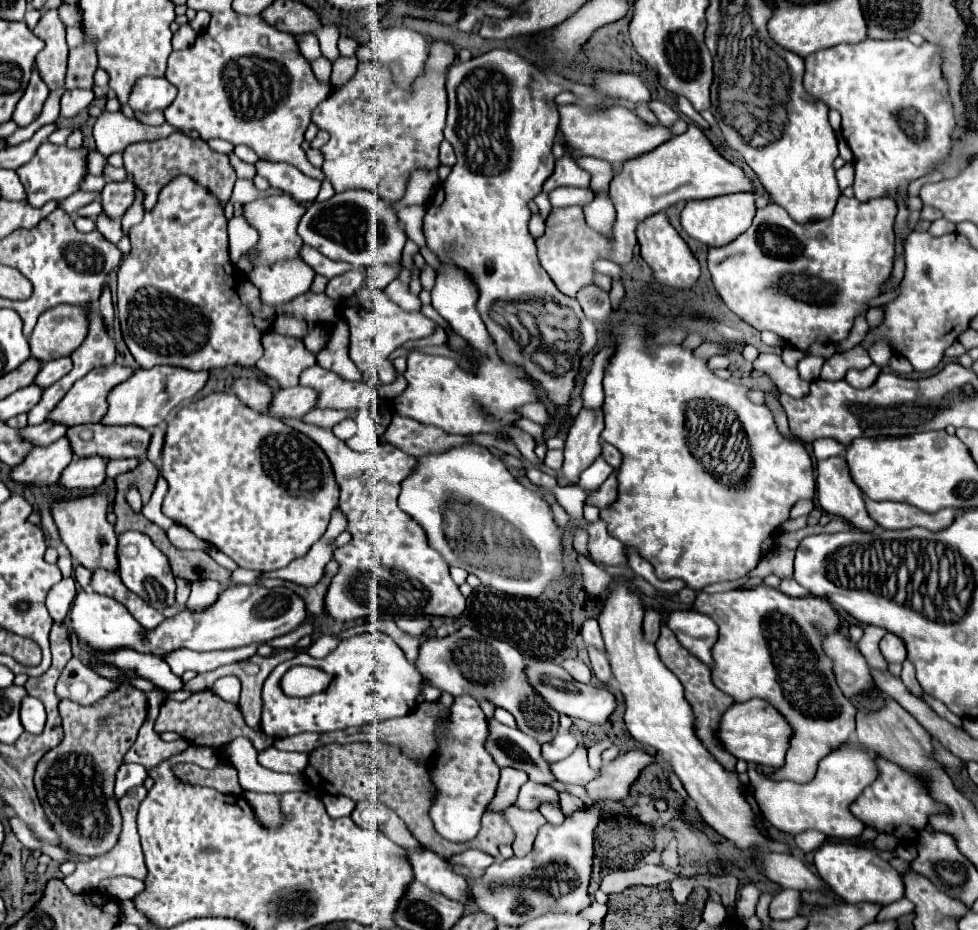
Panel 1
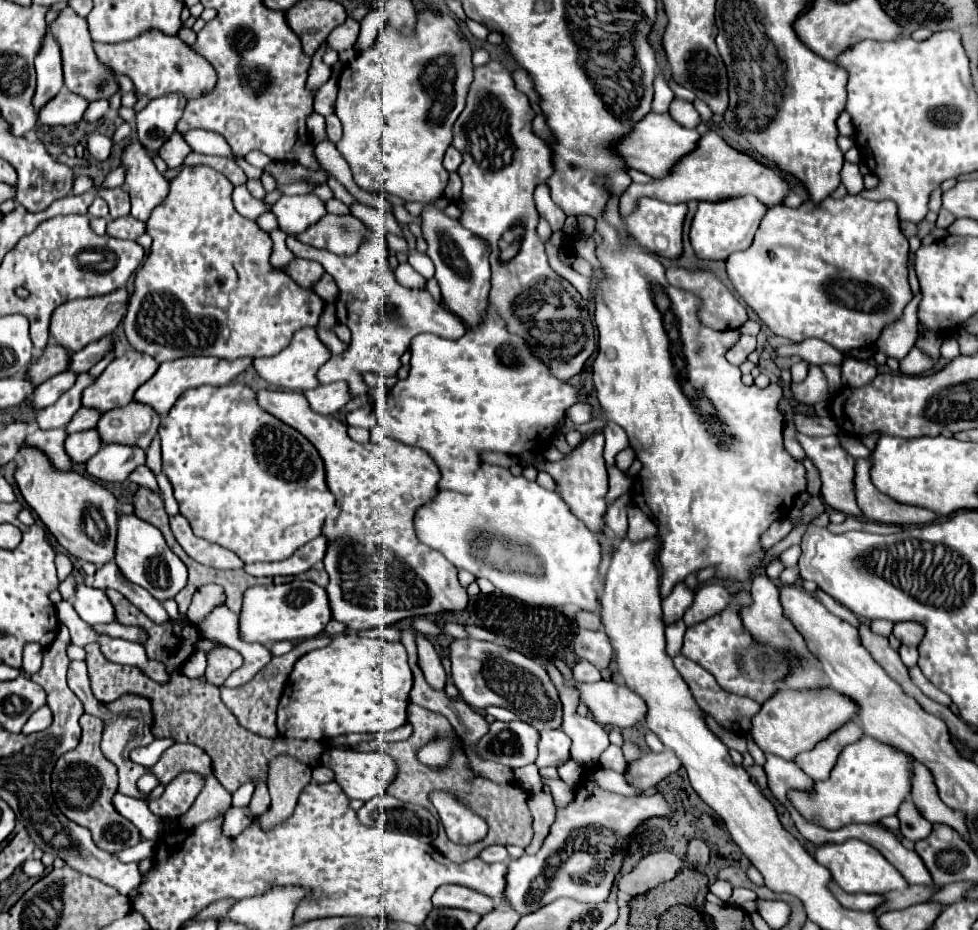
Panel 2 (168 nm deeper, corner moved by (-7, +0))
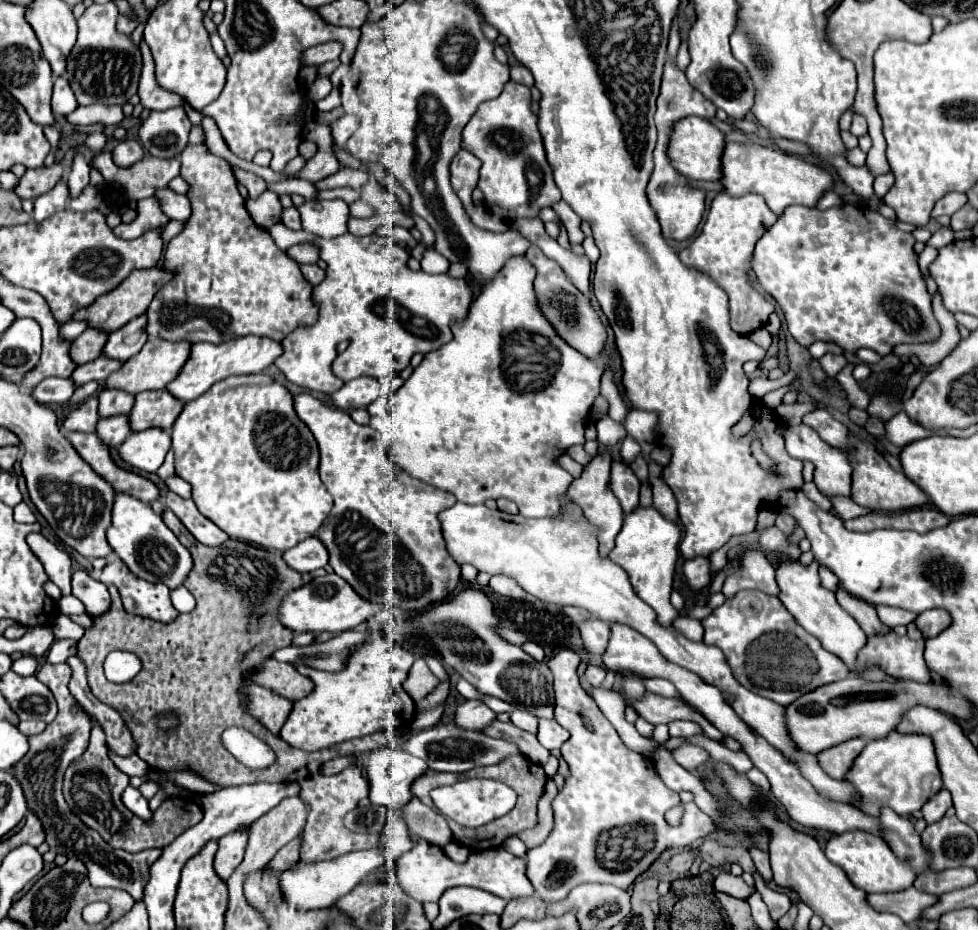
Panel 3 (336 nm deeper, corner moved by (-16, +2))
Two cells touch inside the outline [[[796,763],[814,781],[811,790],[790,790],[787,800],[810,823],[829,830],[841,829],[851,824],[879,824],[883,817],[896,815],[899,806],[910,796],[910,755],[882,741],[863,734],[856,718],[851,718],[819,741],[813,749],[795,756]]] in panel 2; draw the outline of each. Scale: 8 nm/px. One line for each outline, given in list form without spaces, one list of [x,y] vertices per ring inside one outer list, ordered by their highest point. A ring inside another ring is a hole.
[[[851,718],[848,723],[844,723],[828,737],[819,741],[813,749],[795,756],[794,763],[812,781],[824,781],[830,776],[841,750],[846,745],[857,742],[861,737],[864,737],[862,727],[856,718]]]
[[[864,735],[857,742],[846,745],[831,770],[828,779],[816,781],[811,790],[790,790],[787,800],[810,823],[829,830],[841,829],[851,824],[879,824],[883,817],[896,815],[899,806],[910,796],[910,755],[882,741]]]

